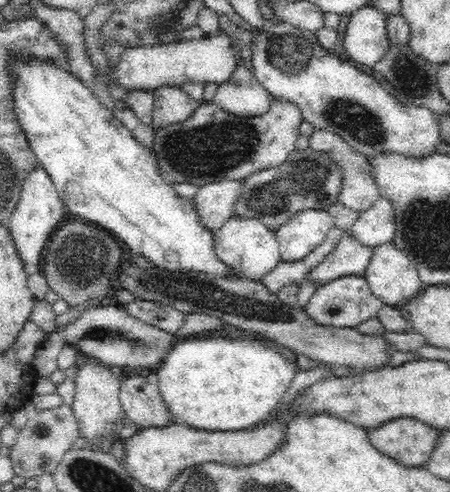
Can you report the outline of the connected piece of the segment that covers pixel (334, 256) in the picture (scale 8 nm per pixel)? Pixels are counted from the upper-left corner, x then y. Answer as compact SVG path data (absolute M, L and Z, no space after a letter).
M344 230L336 249L322 259L315 271L311 270L306 281L313 279L318 285L322 285L340 277L362 275L368 270L372 255L374 247L360 242L354 237L352 230Z

